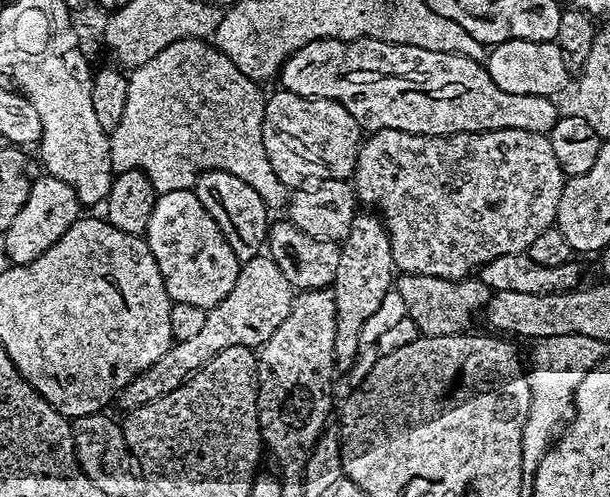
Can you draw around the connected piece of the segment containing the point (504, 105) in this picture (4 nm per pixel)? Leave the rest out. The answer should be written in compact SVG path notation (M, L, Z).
M362 38L354 42L322 39L306 44L283 63L281 78L281 89L296 96L339 102L366 132L399 130L409 134L477 134L480 130L516 128L549 135L560 117L559 111L554 111L553 97L544 94L512 94L496 88L481 61L460 54L430 52L380 39Z

